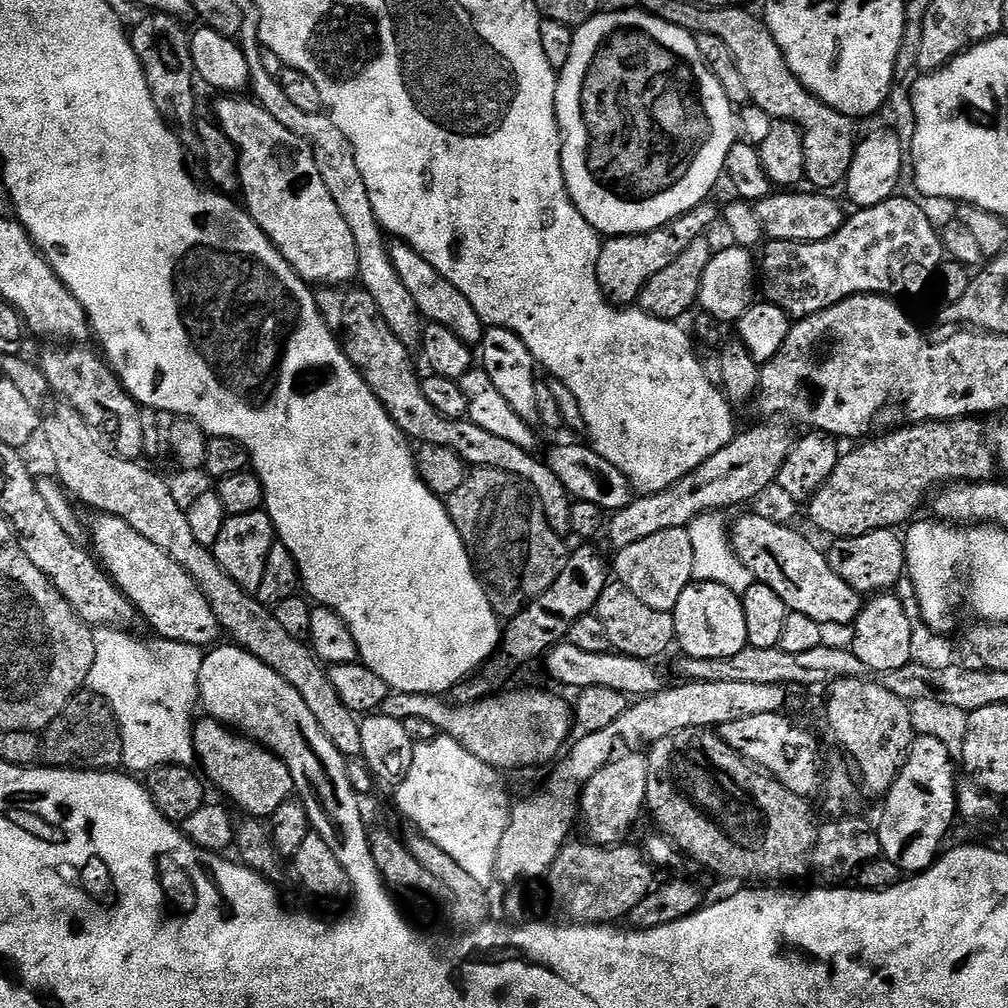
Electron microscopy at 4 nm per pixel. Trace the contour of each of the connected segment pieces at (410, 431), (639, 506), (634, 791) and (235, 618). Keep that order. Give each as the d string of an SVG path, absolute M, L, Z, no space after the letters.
M320 286L315 289L314 295L328 329L333 334L344 332L344 353L409 441L450 446L450 450L454 450L454 454L458 454L472 468L501 468L528 480L542 498L542 506L548 511L552 529L563 537L571 533L570 512L574 501L566 486L562 486L558 474L554 474L554 470L550 470L541 457L539 460L536 452L528 452L515 442L489 434L473 420L451 420L446 418L446 414L438 414L426 398L421 373L416 373L416 364L412 361L413 353L394 334L394 330L390 330L386 318L382 318L382 310L378 310L378 302L363 286Z
M752 428L743 432L733 436L725 448L718 450L718 454L706 458L702 466L674 482L674 486L661 492L637 495L630 506L611 513L607 543L612 543L613 549L619 550L634 546L634 542L642 542L642 538L662 534L662 530L688 528L695 525L697 516L708 512L723 513L724 508L748 504L768 487L773 487L790 454L794 436L784 428Z
M632 750L611 760L584 785L582 818L592 827L591 839L601 846L615 846L627 841L628 831L635 826L636 819L645 815L647 802L648 756L643 751Z
M67 404L61 408L55 418L43 423L42 432L46 434L52 460L56 463L54 472L63 489L77 501L80 499L88 507L94 508L95 513L122 518L122 522L138 530L142 538L150 538L154 546L166 550L166 554L170 554L170 558L174 558L174 562L178 562L197 582L221 629L227 635L229 633L239 647L266 661L282 679L298 689L322 730L326 730L334 746L346 758L352 758L354 754L363 755L359 719L342 702L319 657L305 641L294 638L283 629L275 611L261 603L253 593L238 586L238 582L234 582L222 570L211 549L198 542L185 505L176 501L171 486L158 473L143 468L143 463L123 460L114 454L111 447L104 446L100 442L101 431L96 430L87 417L78 414Z

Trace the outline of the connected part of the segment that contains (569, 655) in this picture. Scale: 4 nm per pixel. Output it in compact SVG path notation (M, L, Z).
M567 642L557 644L546 657L548 672L560 684L579 690L590 686L610 686L610 690L618 690L629 698L653 696L665 687L666 681L660 677L655 663L639 660L633 656L621 656L613 650L606 654L589 654L587 650L578 650L578 646Z

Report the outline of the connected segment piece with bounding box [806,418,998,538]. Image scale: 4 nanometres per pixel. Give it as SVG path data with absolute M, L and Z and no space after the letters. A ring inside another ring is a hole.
M976 418L928 420L925 424L904 426L908 428L900 428L881 440L869 439L856 446L861 448L856 448L853 452L845 451L834 474L814 493L812 499L807 501L806 508L813 526L821 528L828 538L861 536L883 528L896 530L907 525L917 515L915 512L923 506L924 499L928 495L931 497L937 490L953 482L991 481L995 477L992 475L997 475L998 472L998 457L989 437L988 440L984 437L984 428L980 423Z

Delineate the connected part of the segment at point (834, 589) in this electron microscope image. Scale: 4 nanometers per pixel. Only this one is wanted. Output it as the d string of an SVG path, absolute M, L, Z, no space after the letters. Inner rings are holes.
M744 516L731 525L730 535L740 561L759 583L770 586L786 602L789 612L806 614L806 618L814 618L814 622L825 626L855 625L865 597L834 572L827 555L819 552L802 533L768 516Z

